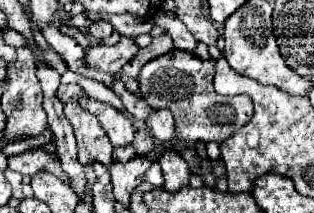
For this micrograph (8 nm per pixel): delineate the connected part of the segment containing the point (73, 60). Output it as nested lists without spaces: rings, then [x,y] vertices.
[[[49,25],[49,27],[43,27],[43,37],[47,39],[47,43],[59,53],[63,55],[67,67],[75,73],[80,73],[82,76],[93,79],[95,81],[103,83],[109,89],[112,87],[114,77],[110,75],[103,75],[103,72],[94,69],[87,69],[84,64],[84,50],[81,49],[81,45],[75,41],[75,37],[69,37],[69,35],[63,35],[59,31],[57,25]]]

